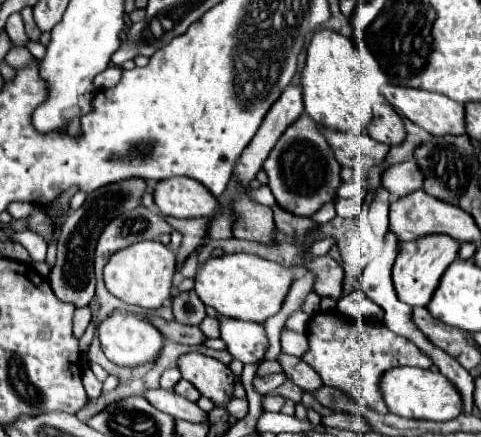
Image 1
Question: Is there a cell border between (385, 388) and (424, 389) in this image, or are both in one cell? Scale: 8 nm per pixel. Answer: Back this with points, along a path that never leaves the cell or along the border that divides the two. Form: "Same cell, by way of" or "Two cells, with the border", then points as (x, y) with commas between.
Same cell, by way of (425, 392)

